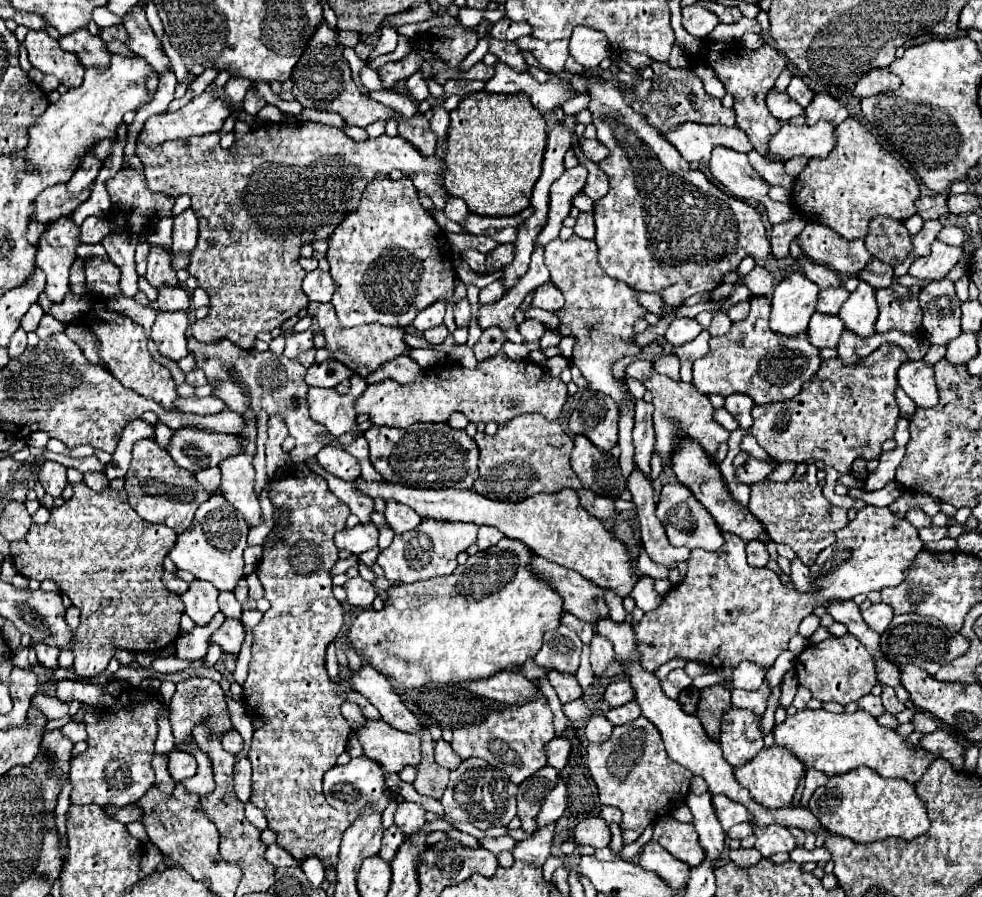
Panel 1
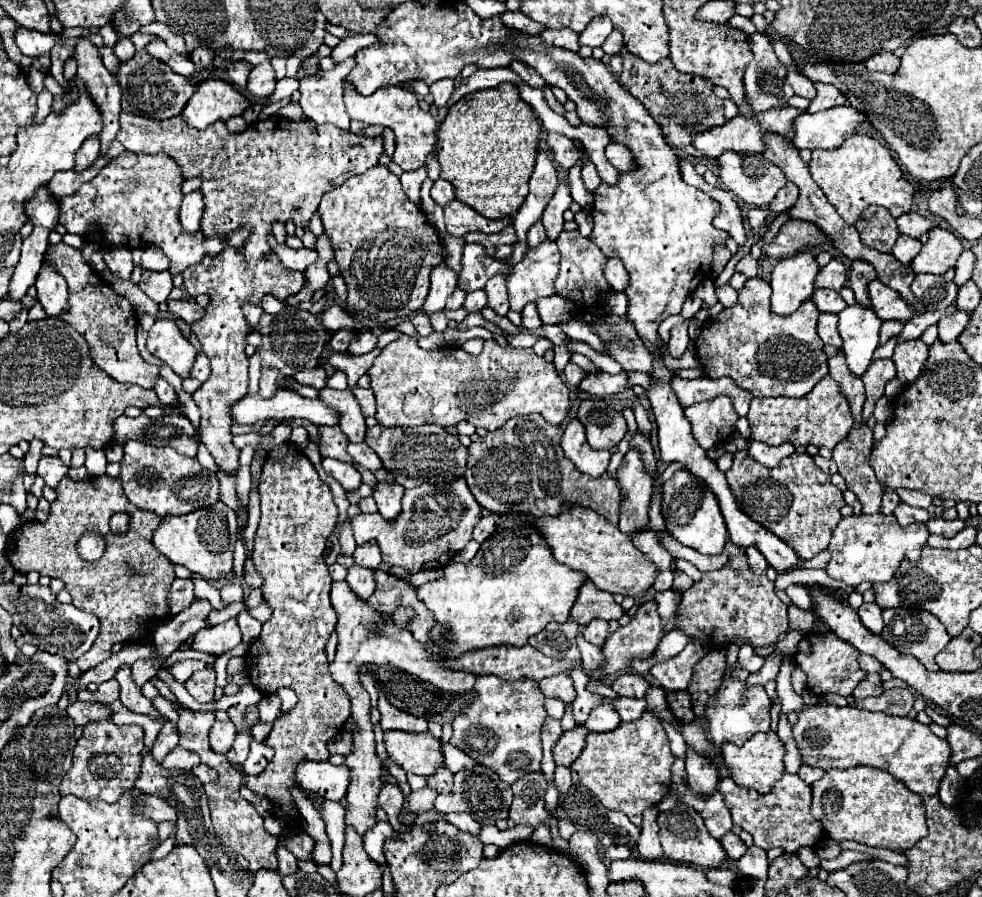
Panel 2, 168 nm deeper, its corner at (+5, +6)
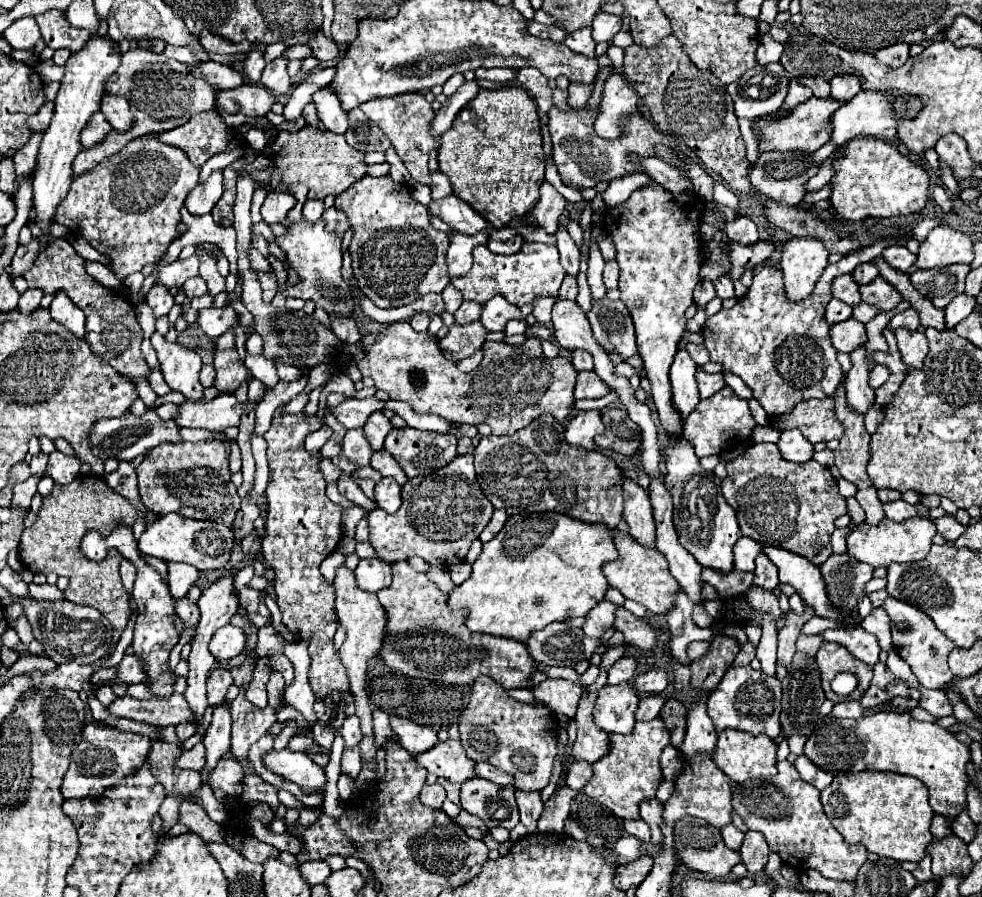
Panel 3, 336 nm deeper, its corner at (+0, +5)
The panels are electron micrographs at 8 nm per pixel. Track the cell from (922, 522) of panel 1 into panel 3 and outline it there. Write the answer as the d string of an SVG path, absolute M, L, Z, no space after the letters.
M897 500L897 502L891 502L891 504L883 504L883 506L885 506L885 516L895 520L895 522L905 522L909 518L919 516L917 508L907 504L907 502L903 502L903 500Z

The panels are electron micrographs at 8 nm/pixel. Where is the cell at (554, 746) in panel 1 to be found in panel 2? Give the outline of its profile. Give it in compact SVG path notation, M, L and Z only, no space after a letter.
M576 725L570 731L564 731L562 737L558 739L556 747L554 747L554 761L556 765L566 765L570 767L574 763L574 759L578 759L578 755L582 753L582 749L586 747L586 727L584 725Z

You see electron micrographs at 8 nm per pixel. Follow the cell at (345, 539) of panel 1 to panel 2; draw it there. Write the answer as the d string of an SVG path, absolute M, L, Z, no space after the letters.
M462 477L454 483L424 483L420 487L406 489L402 513L394 521L386 521L378 513L360 513L350 523L358 545L374 539L382 549L384 563L402 565L412 573L418 573L426 569L442 569L454 557L454 553L472 539L472 529L480 517L482 507Z

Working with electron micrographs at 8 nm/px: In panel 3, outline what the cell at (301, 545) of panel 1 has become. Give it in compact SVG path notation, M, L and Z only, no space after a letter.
M277 408L271 428L265 432L269 484L267 484L267 520L265 536L261 538L261 554L265 564L275 572L273 588L277 606L281 610L283 626L297 640L307 642L311 668L309 684L319 702L325 702L335 690L339 698L349 696L347 674L333 648L333 636L339 626L335 614L335 588L319 572L319 564L337 548L341 540L341 508L325 496L325 478L317 466L317 458L309 454L303 440L309 432L319 430L323 424L317 416L305 418L301 414L285 414Z

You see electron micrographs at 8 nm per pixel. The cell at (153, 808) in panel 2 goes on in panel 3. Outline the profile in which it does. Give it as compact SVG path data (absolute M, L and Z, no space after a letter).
M181 800L179 802L179 822L185 824L191 832L199 834L203 840L211 840L211 842L223 842L225 840L225 832L223 828L213 822L207 812L189 800Z

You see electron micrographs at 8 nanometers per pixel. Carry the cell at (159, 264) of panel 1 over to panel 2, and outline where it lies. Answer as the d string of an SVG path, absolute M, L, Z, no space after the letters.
M142 271L142 279L138 287L156 303L162 303L168 299L168 293L172 291L172 275L170 271Z

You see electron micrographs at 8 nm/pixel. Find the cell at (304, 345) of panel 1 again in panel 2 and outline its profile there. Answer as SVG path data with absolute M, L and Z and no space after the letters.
M266 295L262 301L262 309L272 315L279 314L284 304L274 298L272 295Z

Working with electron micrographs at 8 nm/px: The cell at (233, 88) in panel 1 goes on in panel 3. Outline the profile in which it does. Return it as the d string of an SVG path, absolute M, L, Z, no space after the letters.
M253 50L253 52L243 60L243 74L245 74L247 82L257 84L263 68L265 68L265 60L263 60L263 54L257 52L257 50Z

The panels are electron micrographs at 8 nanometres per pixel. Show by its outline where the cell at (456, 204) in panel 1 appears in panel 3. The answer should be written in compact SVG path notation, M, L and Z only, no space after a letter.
M433 172L431 178L433 178L433 180L431 180L431 196L433 196L433 200L441 200L441 198L453 194L453 188L451 188L449 178L447 178L445 174Z

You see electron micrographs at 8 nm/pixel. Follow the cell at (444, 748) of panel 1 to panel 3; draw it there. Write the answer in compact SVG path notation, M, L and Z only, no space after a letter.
M475 762L475 774L479 778L487 778L495 784L501 784L501 786L509 786L511 784L511 776L507 776L503 770L487 764L487 762Z

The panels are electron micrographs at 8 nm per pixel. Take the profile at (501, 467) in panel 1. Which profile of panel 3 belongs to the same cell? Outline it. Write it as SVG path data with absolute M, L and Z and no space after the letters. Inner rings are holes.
M539 416L513 436L491 434L481 438L481 442L475 446L475 472L483 494L489 498L493 508L503 508L509 516L523 512L559 512L587 524L601 522L607 524L609 528L617 528L623 512L623 496L621 496L623 470L611 456L571 448L565 442L563 432L565 426L557 422L553 416ZM589 502L597 502L597 508L589 508L587 506Z

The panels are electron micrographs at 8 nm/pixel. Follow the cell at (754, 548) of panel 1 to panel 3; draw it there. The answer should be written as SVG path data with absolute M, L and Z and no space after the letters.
M763 552L755 560L753 574L755 574L753 582L757 586L765 588L765 590L775 590L775 586L779 584L779 580L777 580L777 568L775 568L775 564L771 564L771 560Z

